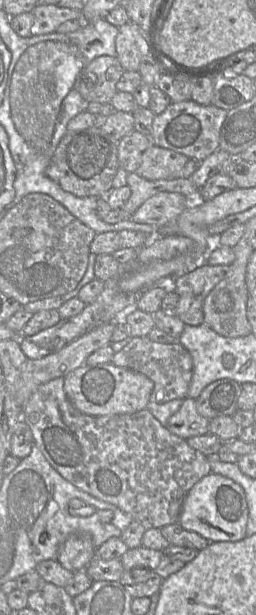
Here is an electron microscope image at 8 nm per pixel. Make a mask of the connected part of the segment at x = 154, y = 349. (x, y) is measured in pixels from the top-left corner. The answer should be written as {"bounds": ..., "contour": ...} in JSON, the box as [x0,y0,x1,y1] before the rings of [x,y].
{"bounds":[111,336,193,404],"contour":[[[148,336],[131,337],[128,343],[114,354],[111,364],[141,373],[153,382],[154,387],[150,395],[149,403],[164,404],[175,399],[185,399],[193,376],[191,355],[180,342],[162,344],[152,341]]]}

